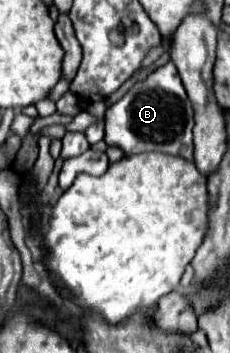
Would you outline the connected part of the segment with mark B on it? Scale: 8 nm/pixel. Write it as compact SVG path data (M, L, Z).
M167 63L159 69L155 69L145 81L137 83L135 87L129 89L129 93L113 103L107 109L105 115L105 143L109 147L119 147L125 155L139 155L139 153L167 153L167 155L177 155L187 161L193 161L193 105L189 103L189 97L185 93L185 87L181 83L181 77L175 69L173 63Z

